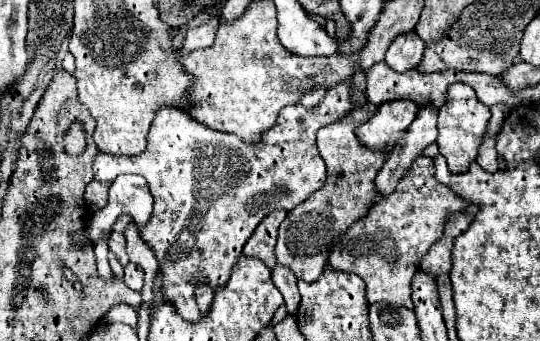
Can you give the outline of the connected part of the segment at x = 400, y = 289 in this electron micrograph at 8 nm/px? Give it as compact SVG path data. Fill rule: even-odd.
M436 142L430 144L424 154L414 160L410 172L406 172L406 178L402 178L402 184L398 184L394 194L384 196L362 220L354 222L328 256L328 264L334 270L358 274L366 282L366 298L370 304L390 302L414 308L410 280L420 268L422 256L442 236L446 216L470 206L470 202L456 196L448 186L434 178L432 158L438 154Z

